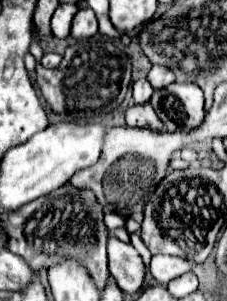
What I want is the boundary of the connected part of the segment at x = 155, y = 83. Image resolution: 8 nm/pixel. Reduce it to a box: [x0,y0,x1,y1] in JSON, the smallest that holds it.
[148,64,174,90]

